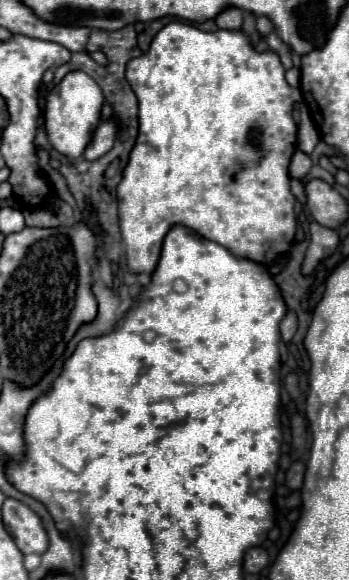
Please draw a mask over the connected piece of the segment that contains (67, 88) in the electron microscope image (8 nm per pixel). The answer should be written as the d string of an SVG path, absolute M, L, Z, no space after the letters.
M68 73L50 93L46 99L46 135L50 145L66 155L68 159L76 159L84 153L88 141L92 139L94 129L100 123L100 111L104 105L104 95L100 93L100 87L96 85L96 81L92 81L92 77L88 77L86 73Z

